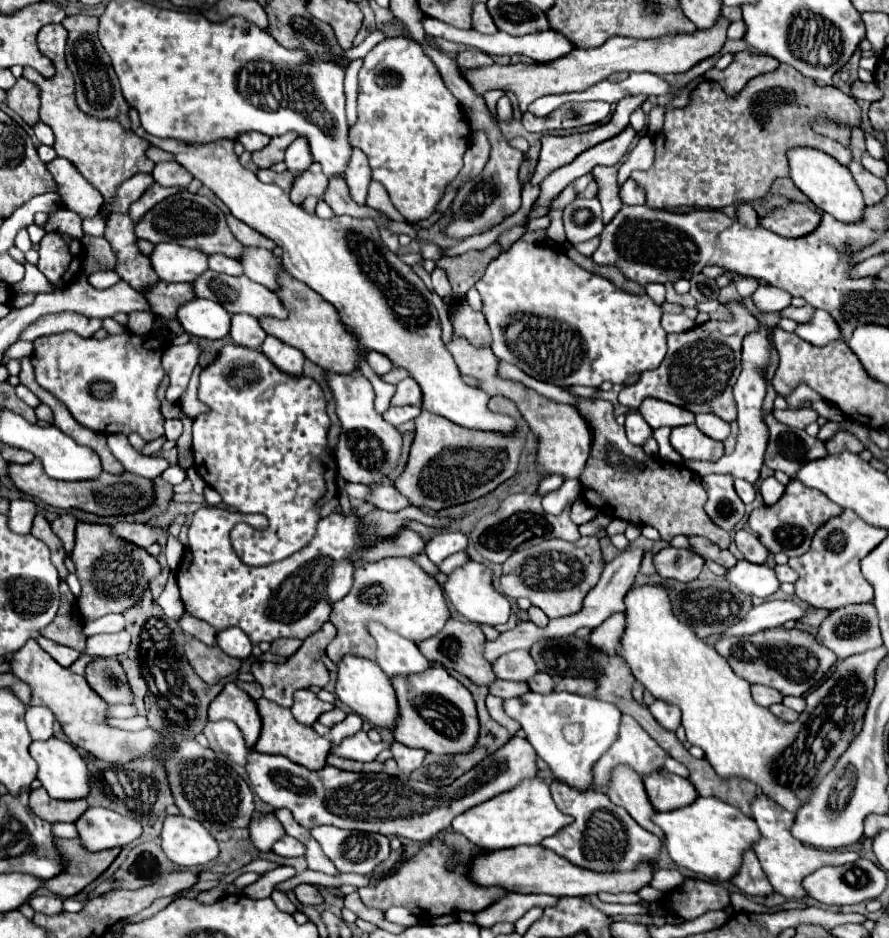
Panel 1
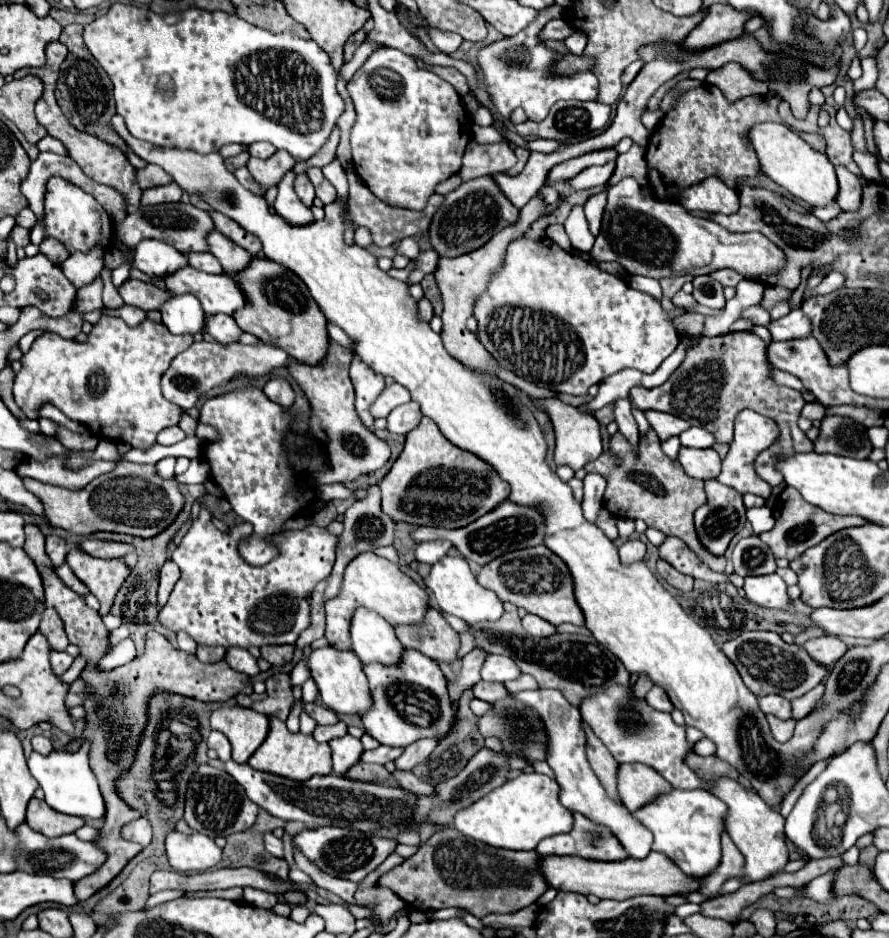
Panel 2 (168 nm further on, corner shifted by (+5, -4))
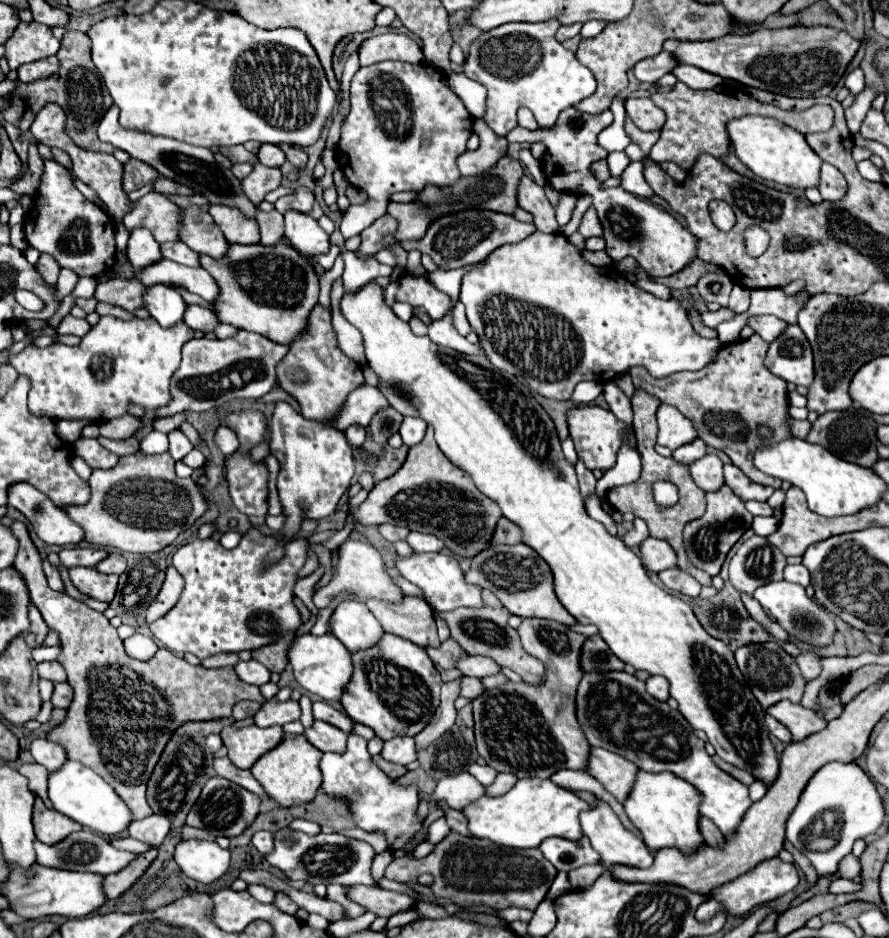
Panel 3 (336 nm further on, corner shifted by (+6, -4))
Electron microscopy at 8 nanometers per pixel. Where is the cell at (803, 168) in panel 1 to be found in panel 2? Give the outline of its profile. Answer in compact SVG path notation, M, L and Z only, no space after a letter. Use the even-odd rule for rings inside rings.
M763 122L755 124L747 132L751 146L759 158L759 168L763 174L767 174L773 182L789 190L795 198L805 200L809 206L825 206L835 198L835 192L839 190L835 180L835 168L827 160L823 152L813 150L797 132L793 132L785 124L775 122Z

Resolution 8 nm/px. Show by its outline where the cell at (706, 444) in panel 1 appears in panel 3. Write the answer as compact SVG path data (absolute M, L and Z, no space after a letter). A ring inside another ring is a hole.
M706 454L698 458L694 464L690 464L692 480L706 492L714 492L724 484L722 476L722 460L714 454Z

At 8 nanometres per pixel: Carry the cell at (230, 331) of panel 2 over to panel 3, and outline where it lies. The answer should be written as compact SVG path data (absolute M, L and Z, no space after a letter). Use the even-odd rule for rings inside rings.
M188 306L186 314L184 314L184 322L192 328L192 330L200 330L204 334L208 332L214 332L214 328L220 324L216 312L208 310L208 308L202 308L202 306Z

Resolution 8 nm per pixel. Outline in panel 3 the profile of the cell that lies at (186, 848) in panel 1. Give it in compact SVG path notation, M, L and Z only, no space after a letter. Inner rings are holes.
M182 840L176 844L174 860L180 870L196 880L210 884L226 874L230 866L230 852L208 840Z

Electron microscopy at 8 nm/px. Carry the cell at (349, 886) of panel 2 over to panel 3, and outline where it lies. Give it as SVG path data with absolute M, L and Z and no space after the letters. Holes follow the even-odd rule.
M348 886L346 892L350 900L364 906L368 912L374 912L376 916L384 916L384 918L408 910L416 902L406 894L388 892L380 886Z

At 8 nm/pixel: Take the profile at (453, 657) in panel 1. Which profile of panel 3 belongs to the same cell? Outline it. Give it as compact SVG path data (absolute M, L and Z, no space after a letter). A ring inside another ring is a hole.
M404 596L400 604L384 604L378 600L366 602L370 612L378 618L384 632L406 638L422 648L438 648L440 638L432 608L422 598Z

